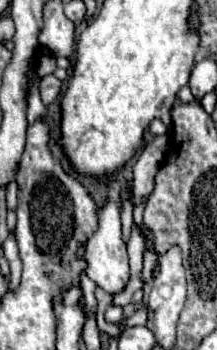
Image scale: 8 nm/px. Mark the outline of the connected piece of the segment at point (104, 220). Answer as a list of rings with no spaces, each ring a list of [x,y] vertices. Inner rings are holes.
[[[114,180],[106,184],[106,204],[96,210],[98,214],[98,228],[86,242],[86,276],[96,282],[106,292],[122,292],[124,286],[130,280],[130,266],[128,266],[128,254],[126,254],[126,242],[122,238],[122,222],[120,222],[120,208],[122,208],[122,186]]]

